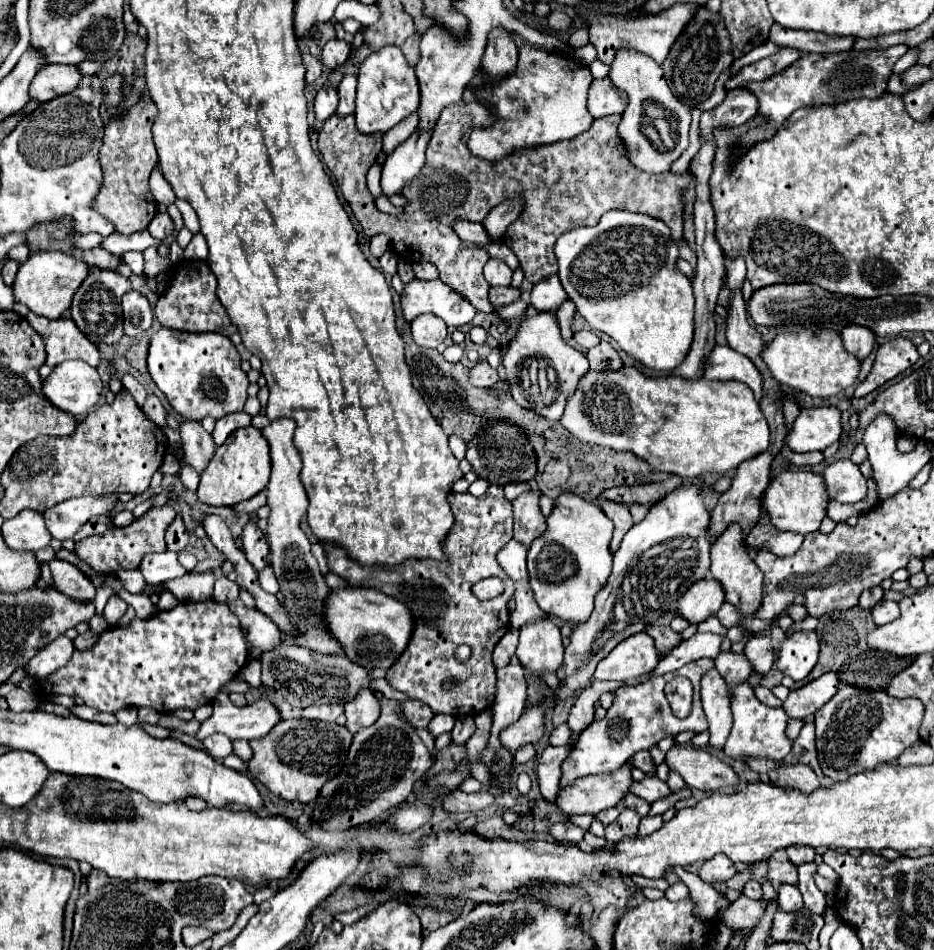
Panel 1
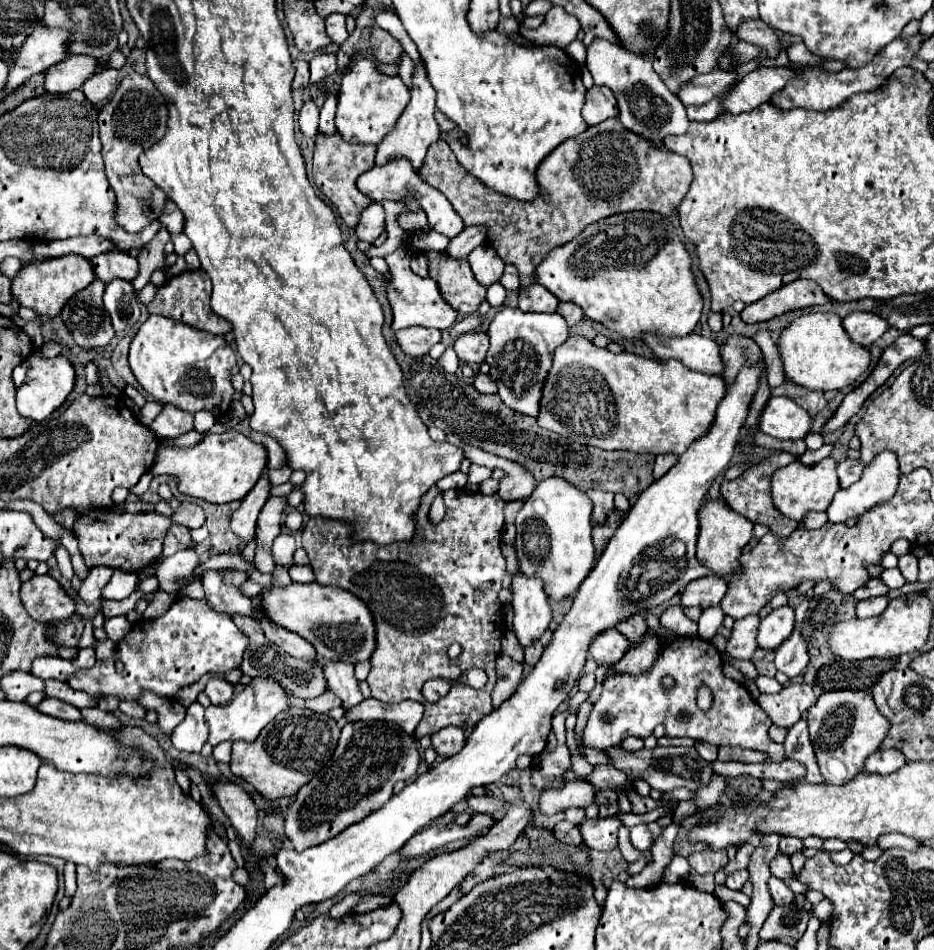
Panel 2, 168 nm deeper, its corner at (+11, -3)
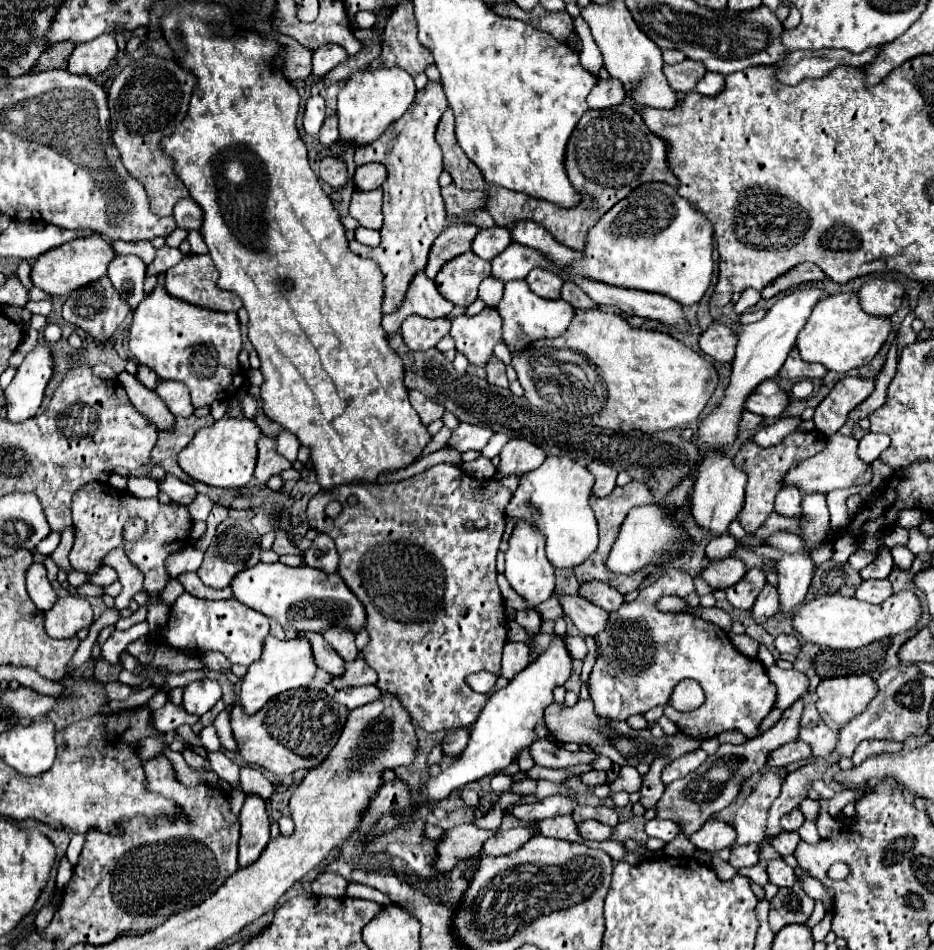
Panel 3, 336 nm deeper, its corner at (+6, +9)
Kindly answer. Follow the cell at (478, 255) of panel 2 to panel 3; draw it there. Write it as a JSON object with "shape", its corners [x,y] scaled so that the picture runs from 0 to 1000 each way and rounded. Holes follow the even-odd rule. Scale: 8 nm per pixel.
{"shape":[[[537,238],[514,240],[512,246],[510,246],[510,251],[507,251],[505,265],[510,269],[514,269],[516,274],[522,274],[525,276],[527,267],[535,267],[537,263],[544,261],[546,255],[548,255],[548,251],[546,251],[544,240],[537,240]]]}

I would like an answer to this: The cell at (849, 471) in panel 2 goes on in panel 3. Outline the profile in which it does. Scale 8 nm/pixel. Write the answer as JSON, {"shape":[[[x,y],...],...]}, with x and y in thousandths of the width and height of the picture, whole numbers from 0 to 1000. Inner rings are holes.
{"shape":[[[927,455],[925,461],[921,463],[921,469],[919,469],[919,478],[921,482],[929,484],[929,486],[936,486],[949,472],[953,469],[953,463],[951,463],[951,457],[936,457],[936,455]]]}

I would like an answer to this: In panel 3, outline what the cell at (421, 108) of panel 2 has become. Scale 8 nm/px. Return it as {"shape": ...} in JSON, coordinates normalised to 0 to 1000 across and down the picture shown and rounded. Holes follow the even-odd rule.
{"shape":[[[458,86],[456,93],[445,97],[441,114],[411,137],[407,147],[381,156],[381,171],[407,171],[415,187],[409,194],[411,200],[411,238],[409,255],[401,261],[387,257],[382,253],[374,255],[374,261],[383,269],[398,272],[407,278],[413,299],[413,314],[409,320],[409,331],[420,331],[430,322],[435,305],[441,293],[456,282],[458,265],[471,244],[478,240],[475,211],[471,211],[469,185],[473,177],[473,158],[465,145],[471,122],[480,114],[475,95],[467,86]]]}

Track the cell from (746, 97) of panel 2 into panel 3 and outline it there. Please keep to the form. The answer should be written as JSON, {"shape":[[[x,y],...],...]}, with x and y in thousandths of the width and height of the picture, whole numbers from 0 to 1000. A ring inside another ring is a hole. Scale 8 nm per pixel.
{"shape":[[[878,51],[878,53],[850,53],[833,69],[833,84],[839,88],[854,88],[861,82],[878,82],[895,69],[923,72],[940,59],[942,51],[929,51],[921,57],[912,57],[904,51]]]}

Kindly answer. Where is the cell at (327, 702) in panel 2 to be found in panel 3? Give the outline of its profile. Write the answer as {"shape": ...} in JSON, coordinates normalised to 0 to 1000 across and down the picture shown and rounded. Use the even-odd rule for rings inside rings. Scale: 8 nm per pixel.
{"shape":[[[383,691],[381,697],[370,699],[370,707],[366,714],[358,714],[355,720],[358,724],[368,724],[368,722],[388,722],[388,720],[403,720],[405,712],[403,707]]]}

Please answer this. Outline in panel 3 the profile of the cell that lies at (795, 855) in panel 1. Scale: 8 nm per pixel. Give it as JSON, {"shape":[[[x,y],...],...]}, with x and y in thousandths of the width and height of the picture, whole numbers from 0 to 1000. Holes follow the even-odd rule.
{"shape":[[[850,851],[848,855],[844,855],[844,857],[839,857],[839,859],[835,861],[837,872],[839,872],[839,874],[844,874],[844,876],[854,874],[854,872],[859,869],[859,865],[861,865],[861,857],[857,855],[857,851]]]}

